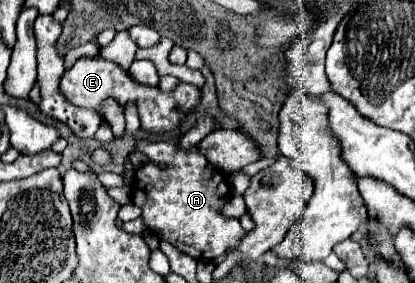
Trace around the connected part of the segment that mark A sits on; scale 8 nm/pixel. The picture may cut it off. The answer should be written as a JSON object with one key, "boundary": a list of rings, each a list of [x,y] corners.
{"boundary":[[[177,140],[171,142],[139,142],[137,146],[153,162],[165,164],[157,168],[145,164],[137,168],[135,182],[131,186],[133,204],[143,210],[145,226],[159,238],[175,246],[177,250],[193,256],[195,260],[217,260],[227,250],[235,250],[239,238],[245,234],[239,220],[219,214],[221,206],[231,198],[231,190],[225,174],[207,168],[205,156],[195,148],[181,152]]]}

